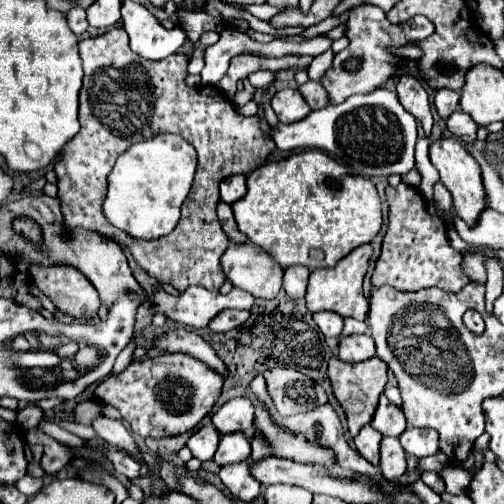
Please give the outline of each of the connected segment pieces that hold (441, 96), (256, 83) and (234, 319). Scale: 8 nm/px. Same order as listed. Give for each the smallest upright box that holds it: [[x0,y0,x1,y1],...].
[[435,89,459,119],[247,71,273,89],[209,309,249,333]]

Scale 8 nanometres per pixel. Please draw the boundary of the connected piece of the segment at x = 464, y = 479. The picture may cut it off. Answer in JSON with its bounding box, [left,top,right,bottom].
[439,465,472,495]

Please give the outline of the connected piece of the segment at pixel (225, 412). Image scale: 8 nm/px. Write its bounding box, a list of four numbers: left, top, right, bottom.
[213,397,253,435]

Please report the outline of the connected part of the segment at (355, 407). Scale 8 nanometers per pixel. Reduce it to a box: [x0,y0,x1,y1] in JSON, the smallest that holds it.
[329,357,387,437]

